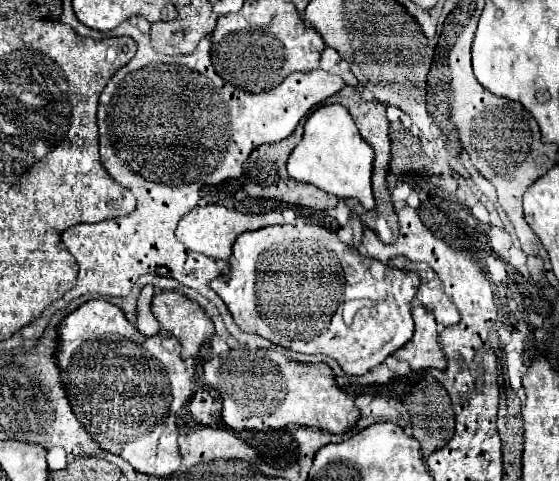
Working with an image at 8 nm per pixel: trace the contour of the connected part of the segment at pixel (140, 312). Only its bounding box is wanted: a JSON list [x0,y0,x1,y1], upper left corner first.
[137,284,159,336]

